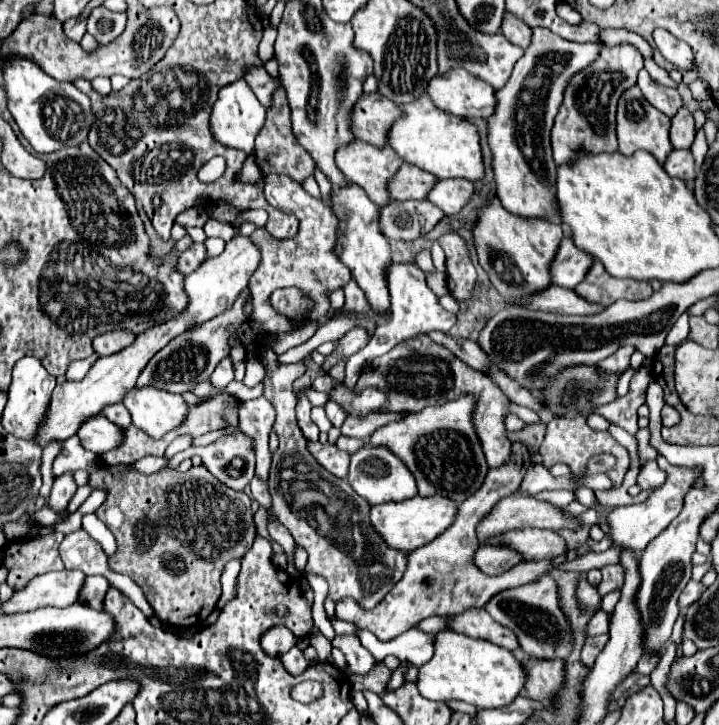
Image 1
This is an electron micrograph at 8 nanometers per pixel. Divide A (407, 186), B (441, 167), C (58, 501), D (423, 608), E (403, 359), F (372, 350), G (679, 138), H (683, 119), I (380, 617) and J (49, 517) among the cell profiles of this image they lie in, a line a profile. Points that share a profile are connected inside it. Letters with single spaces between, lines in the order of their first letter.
A
B
C
D I
E
F
G H
J

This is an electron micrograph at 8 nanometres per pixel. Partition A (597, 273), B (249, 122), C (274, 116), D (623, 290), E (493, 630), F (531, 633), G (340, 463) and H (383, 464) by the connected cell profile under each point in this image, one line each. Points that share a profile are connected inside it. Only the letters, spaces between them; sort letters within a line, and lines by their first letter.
A D
B
C
E
F
G
H

